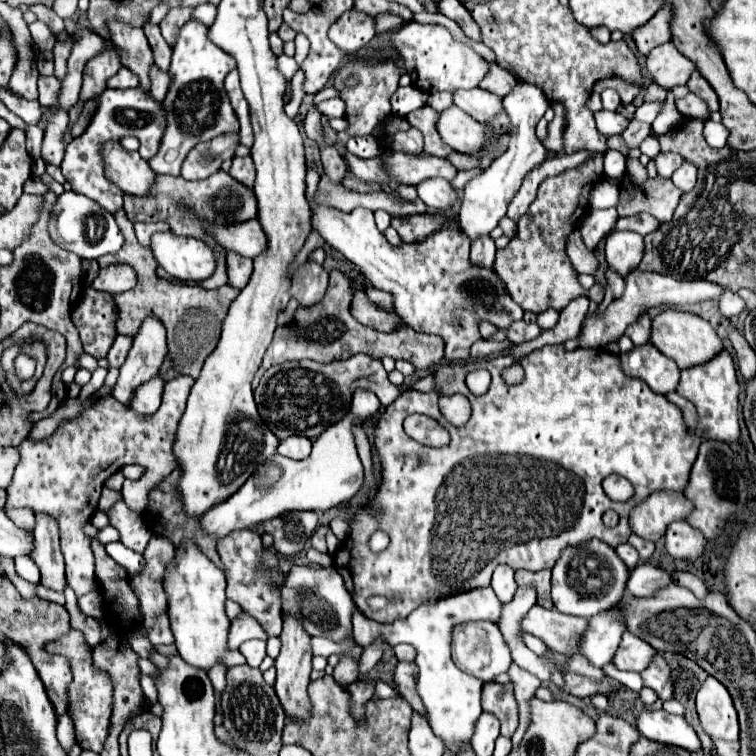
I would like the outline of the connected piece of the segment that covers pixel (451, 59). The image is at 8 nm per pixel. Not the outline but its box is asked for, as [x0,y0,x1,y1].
[368,22,490,92]

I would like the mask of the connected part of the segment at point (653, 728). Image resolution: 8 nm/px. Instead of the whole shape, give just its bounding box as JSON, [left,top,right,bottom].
[636,710,702,752]

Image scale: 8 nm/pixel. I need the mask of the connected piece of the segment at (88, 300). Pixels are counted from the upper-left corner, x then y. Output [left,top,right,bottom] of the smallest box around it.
[72,288,116,358]

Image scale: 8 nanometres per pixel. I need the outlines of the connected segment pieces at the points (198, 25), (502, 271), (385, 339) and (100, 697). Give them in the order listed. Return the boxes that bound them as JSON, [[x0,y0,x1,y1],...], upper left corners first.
[[150,20,240,176],[494,154,604,314],[252,272,444,386],[46,628,114,754]]

